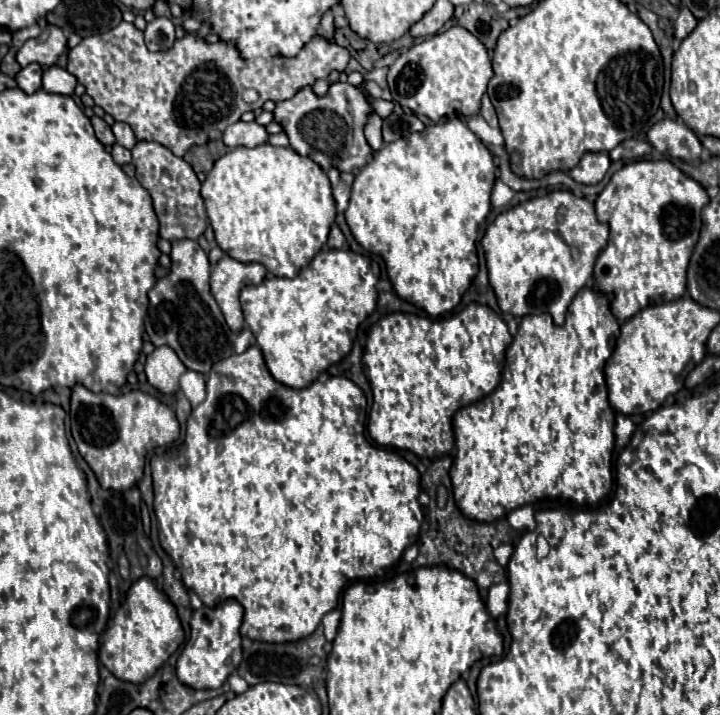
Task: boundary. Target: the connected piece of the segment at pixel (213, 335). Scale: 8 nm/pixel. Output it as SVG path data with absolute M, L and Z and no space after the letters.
M177 240L171 248L169 272L149 290L145 332L153 346L169 346L195 372L209 374L211 366L233 354L233 334L211 294L209 260L197 240Z

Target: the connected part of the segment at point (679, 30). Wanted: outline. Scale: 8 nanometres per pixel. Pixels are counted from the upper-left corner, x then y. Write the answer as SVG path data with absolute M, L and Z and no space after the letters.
M681 8L679 16L675 20L675 38L677 40L687 38L693 32L695 26L697 26L697 18L691 14L691 10L689 8Z

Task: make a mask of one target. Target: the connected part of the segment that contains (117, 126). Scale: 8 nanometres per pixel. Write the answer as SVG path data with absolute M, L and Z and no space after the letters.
M115 122L115 124L113 124L113 134L115 134L117 142L119 142L123 148L129 148L129 150L131 150L131 148L135 146L135 142L137 142L131 126L125 124L125 122Z

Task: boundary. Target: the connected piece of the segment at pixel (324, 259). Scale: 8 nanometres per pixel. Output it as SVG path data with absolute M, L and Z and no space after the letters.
M323 248L307 268L303 268L295 278L275 278L267 276L257 286L245 286L241 290L241 308L247 326L251 328L257 344L263 352L265 364L281 384L289 388L305 388L331 364L339 362L351 352L359 324L373 312L377 304L377 283L380 277L378 264L351 250Z

